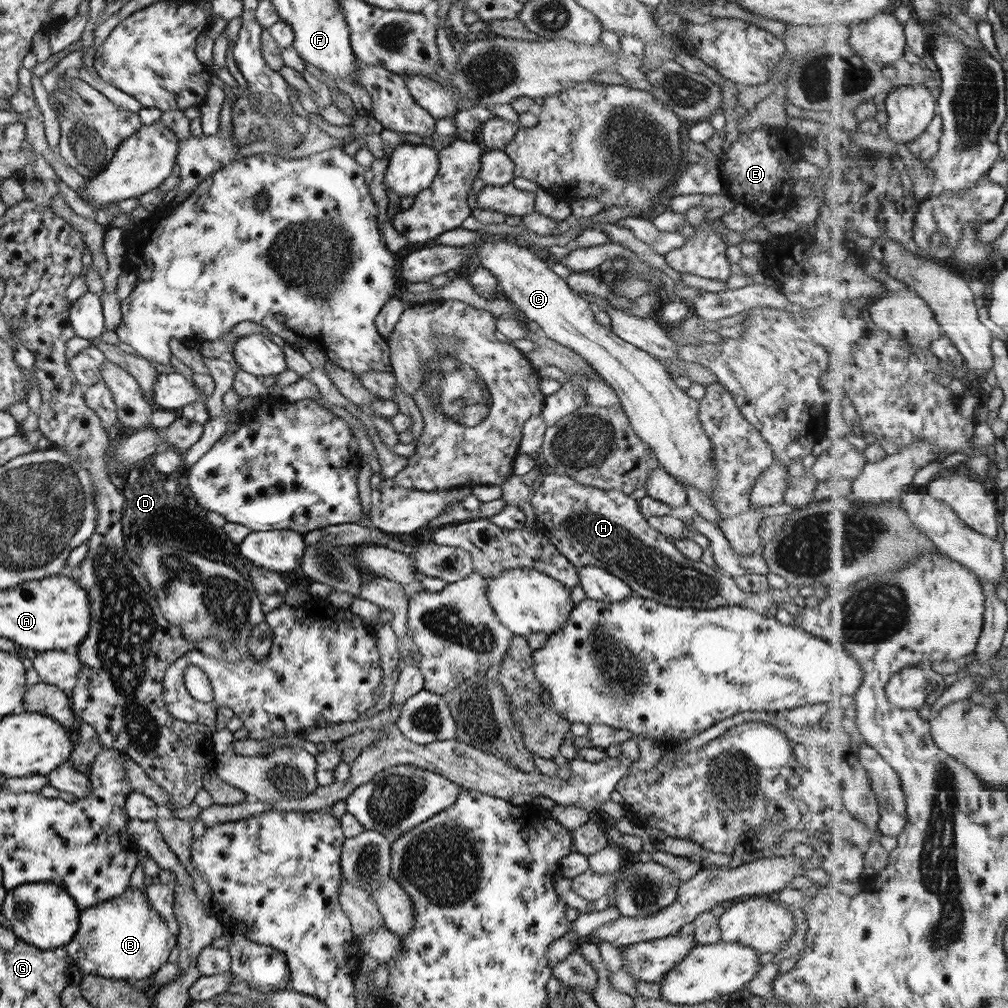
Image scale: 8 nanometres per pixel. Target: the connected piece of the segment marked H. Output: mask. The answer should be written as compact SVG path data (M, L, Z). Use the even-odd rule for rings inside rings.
M556 473L544 475L542 482L531 491L529 498L535 519L535 528L576 568L595 566L620 578L632 594L655 600L675 608L695 610L714 609L727 605L745 606L748 594L741 591L728 574L717 572L701 561L685 558L665 536L657 532L640 513L638 500L616 490L601 490L583 486L568 476Z

